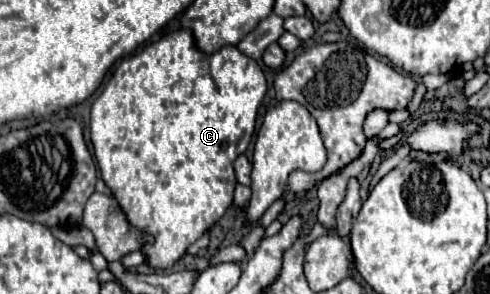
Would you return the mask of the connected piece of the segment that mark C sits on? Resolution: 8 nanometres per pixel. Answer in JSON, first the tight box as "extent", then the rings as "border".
{"extent":[89,31,267,269],"border":[[[175,31],[169,33],[165,37],[161,37],[155,43],[149,43],[147,47],[143,47],[139,53],[121,59],[121,63],[115,67],[109,83],[105,85],[103,93],[97,97],[97,101],[93,103],[91,109],[91,123],[89,123],[89,131],[91,131],[91,143],[93,143],[93,151],[95,151],[95,159],[101,171],[101,177],[105,181],[105,185],[111,189],[111,195],[117,199],[119,207],[123,209],[129,225],[133,225],[135,229],[139,229],[143,235],[151,235],[153,243],[143,243],[141,245],[141,253],[145,255],[145,263],[153,269],[171,269],[177,261],[181,261],[187,253],[187,247],[191,243],[195,243],[203,233],[207,233],[221,217],[223,213],[229,209],[229,205],[233,203],[233,189],[237,185],[235,179],[235,171],[233,171],[233,161],[245,153],[253,131],[255,131],[255,117],[257,117],[257,109],[259,103],[263,101],[267,91],[267,81],[265,75],[261,71],[261,67],[253,61],[247,59],[245,55],[239,55],[239,49],[233,45],[227,45],[211,55],[205,55],[197,49],[191,31]]]}

